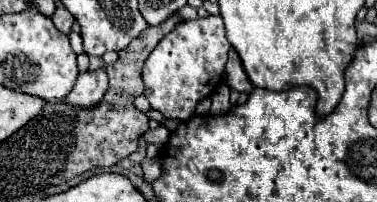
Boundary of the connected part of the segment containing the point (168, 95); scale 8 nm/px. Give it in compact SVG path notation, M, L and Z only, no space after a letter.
M205 16L177 24L175 30L171 30L159 42L159 46L155 46L143 66L145 96L153 110L159 110L165 118L189 120L197 102L205 96L211 96L221 82L229 50L231 44L225 36L221 16Z

